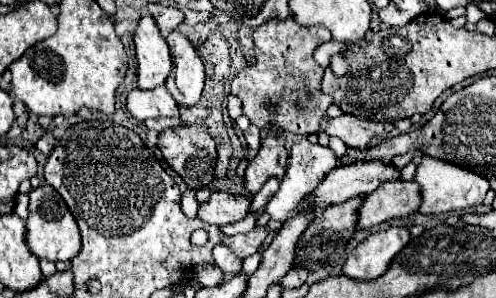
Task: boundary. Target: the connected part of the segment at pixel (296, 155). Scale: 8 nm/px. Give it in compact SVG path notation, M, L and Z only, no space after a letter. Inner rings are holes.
M301 140L301 142L293 144L291 150L289 150L287 174L285 174L285 178L281 182L281 188L269 198L269 202L265 206L265 212L273 220L287 220L297 210L297 206L303 202L303 198L309 194L309 190L313 190L323 180L323 176L329 170L333 170L335 166L337 166L337 156L335 156L335 152L329 146L311 144L309 140Z

